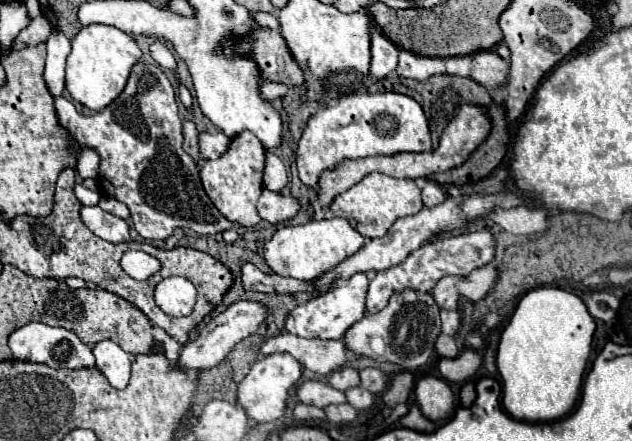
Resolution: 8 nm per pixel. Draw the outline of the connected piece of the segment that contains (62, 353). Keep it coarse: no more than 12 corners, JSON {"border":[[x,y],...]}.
{"border":[[27,323],[13,359],[53,369],[95,367],[91,347],[59,327]]}

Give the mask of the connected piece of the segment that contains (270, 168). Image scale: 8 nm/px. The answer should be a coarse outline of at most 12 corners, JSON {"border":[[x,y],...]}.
{"border":[[267,153],[263,187],[281,191],[289,173],[275,153]]}

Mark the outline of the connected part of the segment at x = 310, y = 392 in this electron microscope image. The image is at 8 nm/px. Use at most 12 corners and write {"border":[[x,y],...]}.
{"border":[[305,381],[297,389],[301,403],[327,407],[345,403],[345,393],[325,381]]}

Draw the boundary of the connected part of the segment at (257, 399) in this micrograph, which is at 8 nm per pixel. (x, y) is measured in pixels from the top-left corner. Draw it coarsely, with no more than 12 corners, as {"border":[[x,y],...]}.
{"border":[[289,353],[259,359],[239,385],[249,419],[283,417],[303,365]]}

